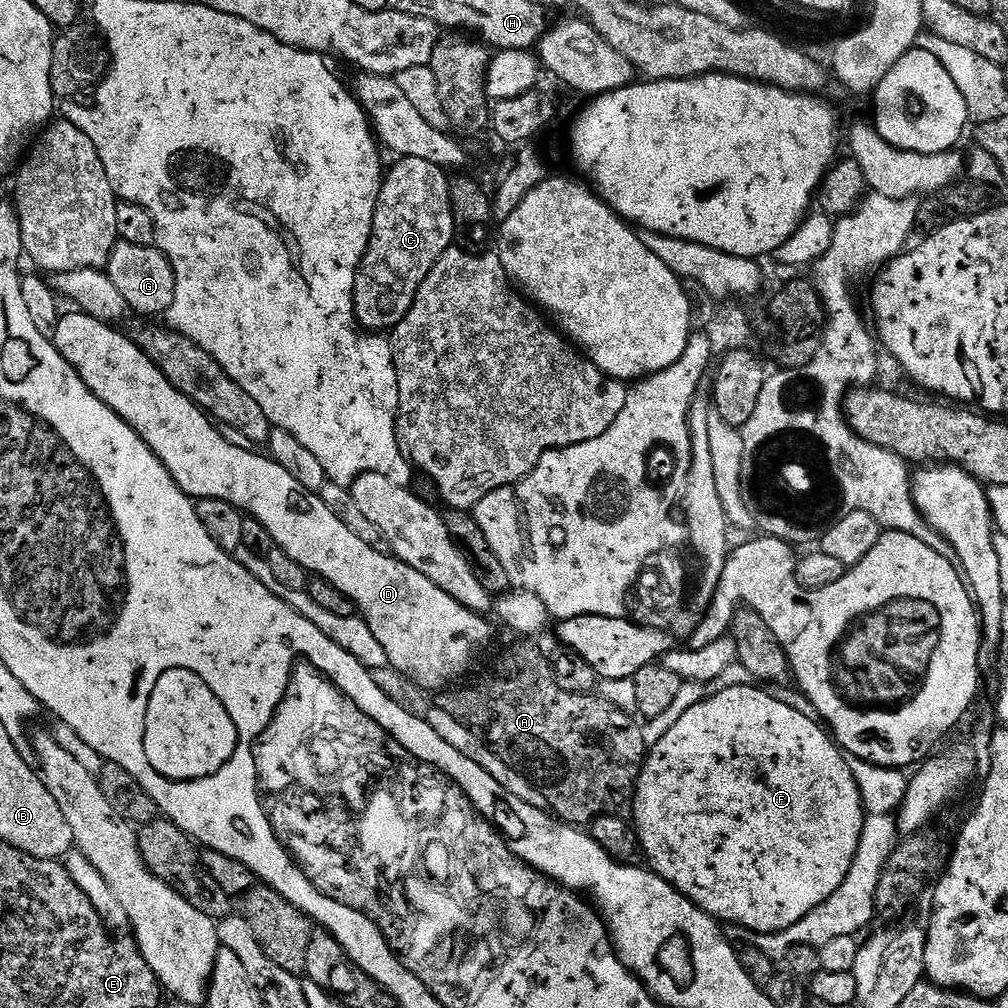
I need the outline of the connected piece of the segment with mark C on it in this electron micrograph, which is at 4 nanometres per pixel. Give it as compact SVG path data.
M401 156L383 177L379 198L376 200L371 238L364 255L365 266L357 273L355 286L355 314L357 325L365 331L388 332L404 320L413 305L422 282L429 276L438 258L455 241L453 212L450 206L448 181L445 169L425 159Z

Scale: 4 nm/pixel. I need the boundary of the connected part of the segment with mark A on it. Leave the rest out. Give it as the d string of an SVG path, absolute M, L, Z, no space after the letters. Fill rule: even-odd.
M520 642L517 648L512 648L509 652L504 652L496 660L496 665L489 670L485 676L480 676L473 682L469 688L456 688L445 691L441 700L438 700L439 707L448 711L454 719L467 726L470 731L476 732L477 735L485 741L489 748L492 748L494 754L506 765L520 772L535 786L542 795L545 796L548 808L554 813L557 820L571 824L573 826L588 826L593 820L597 820L600 816L623 816L625 818L632 815L632 802L636 795L636 781L640 776L640 769L644 766L646 759L646 745L644 742L644 729L638 723L635 715L627 716L622 709L616 704L611 704L608 700L599 700L599 695L589 694L570 694L566 690L562 690L562 686L558 686L558 682L554 682L554 674L552 673L552 665L549 657L544 656L538 649L532 645L532 642Z

